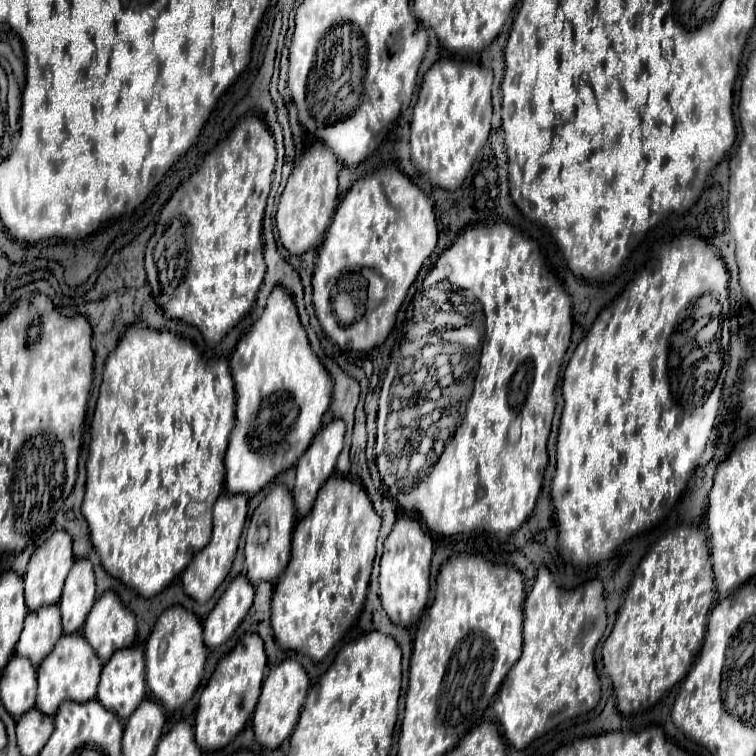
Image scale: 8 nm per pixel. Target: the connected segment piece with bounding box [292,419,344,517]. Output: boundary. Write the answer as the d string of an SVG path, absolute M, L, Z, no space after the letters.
M334 419L314 437L306 453L298 459L296 465L296 485L292 489L296 511L302 517L312 509L312 501L320 485L334 473L336 457L342 451L344 441L344 423Z

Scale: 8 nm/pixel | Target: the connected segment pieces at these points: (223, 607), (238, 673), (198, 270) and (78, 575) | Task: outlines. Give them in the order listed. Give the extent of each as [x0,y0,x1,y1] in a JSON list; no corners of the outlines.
[[204,575,254,647],[194,633,266,751],[146,115,276,347],[60,559,96,633]]

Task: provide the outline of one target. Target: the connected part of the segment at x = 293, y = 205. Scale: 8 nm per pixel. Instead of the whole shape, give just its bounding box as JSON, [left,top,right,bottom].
[276,141,340,255]

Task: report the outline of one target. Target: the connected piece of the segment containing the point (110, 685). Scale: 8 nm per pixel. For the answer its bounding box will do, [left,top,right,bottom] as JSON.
[98,645,146,721]

